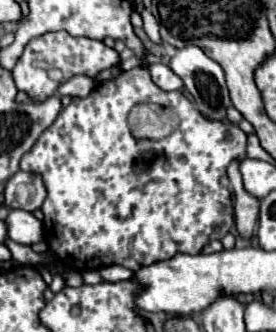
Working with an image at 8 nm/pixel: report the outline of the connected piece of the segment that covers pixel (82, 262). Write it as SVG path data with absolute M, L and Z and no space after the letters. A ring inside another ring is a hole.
M137 66L129 72L121 72L115 80L109 82L101 82L97 84L89 96L85 98L73 98L71 104L67 108L61 110L61 114L57 116L57 120L39 136L39 140L35 142L35 146L21 158L21 170L39 174L43 178L43 184L47 188L47 198L41 206L43 210L43 232L45 232L45 242L49 246L51 256L61 262L65 268L75 270L75 272L85 272L85 270L99 270L105 266L125 266L129 270L139 270L139 266L149 266L151 262L159 262L159 258L171 258L171 254L199 254L203 250L203 246L207 246L213 238L221 240L233 226L233 198L229 192L229 178L227 178L227 166L233 158L243 158L245 156L245 146L247 146L247 134L231 122L211 122L209 118L203 118L203 114L199 114L199 110L195 108L195 104L183 94L183 92L165 92L159 90L155 86L155 82L151 80L151 74L145 66ZM143 102L153 102L159 106L169 106L173 110L177 110L181 122L179 128L157 142L149 142L149 140L137 140L131 136L129 126L127 126L127 114L135 104L143 104Z

